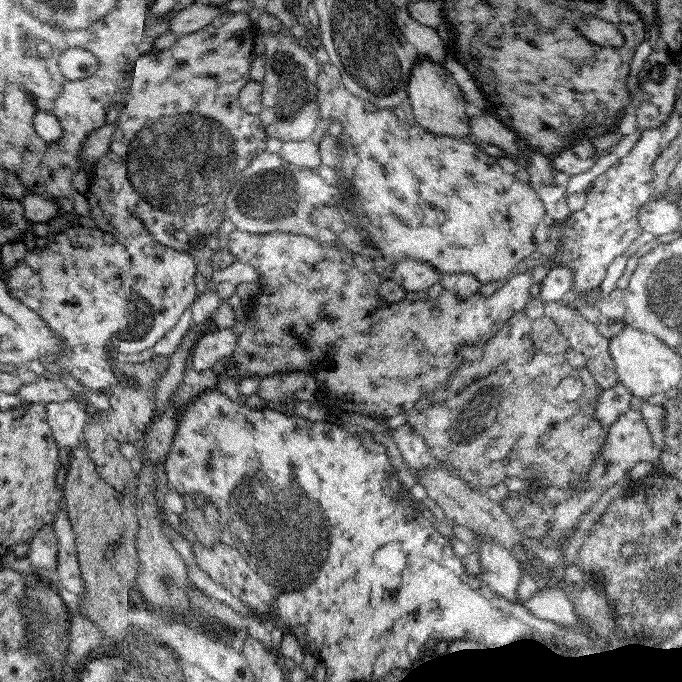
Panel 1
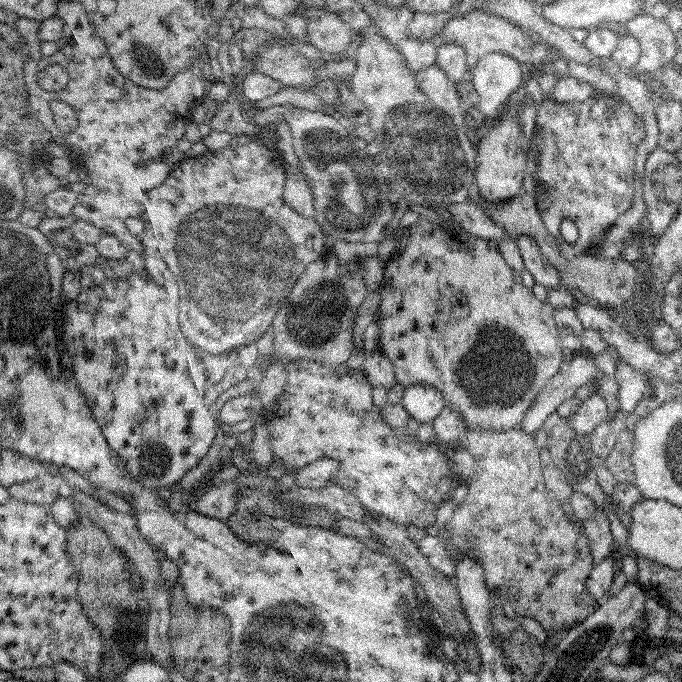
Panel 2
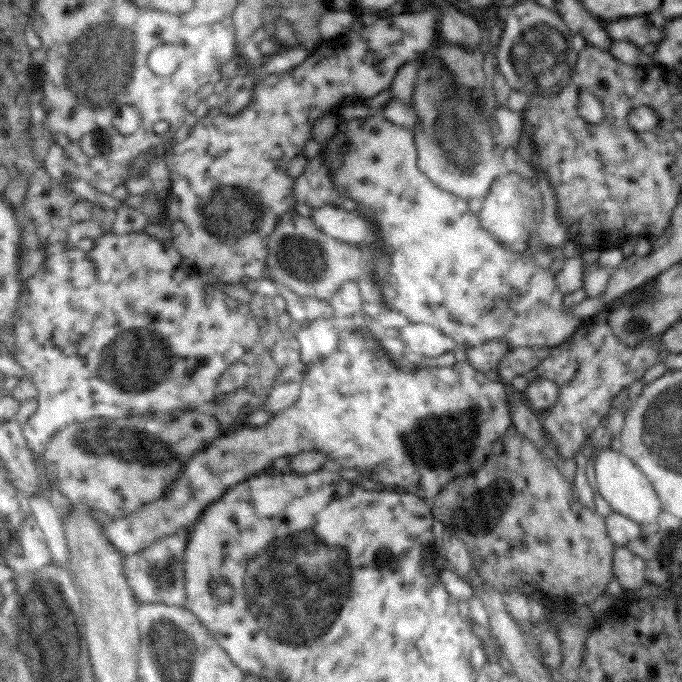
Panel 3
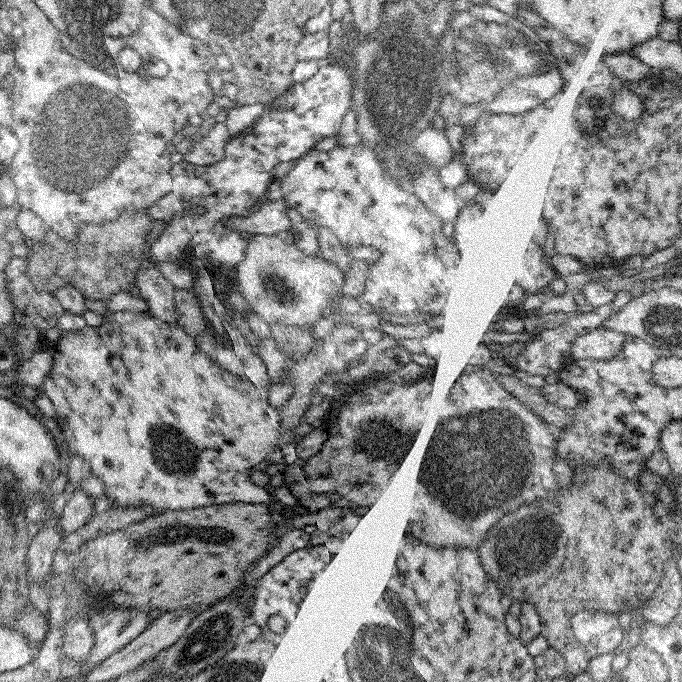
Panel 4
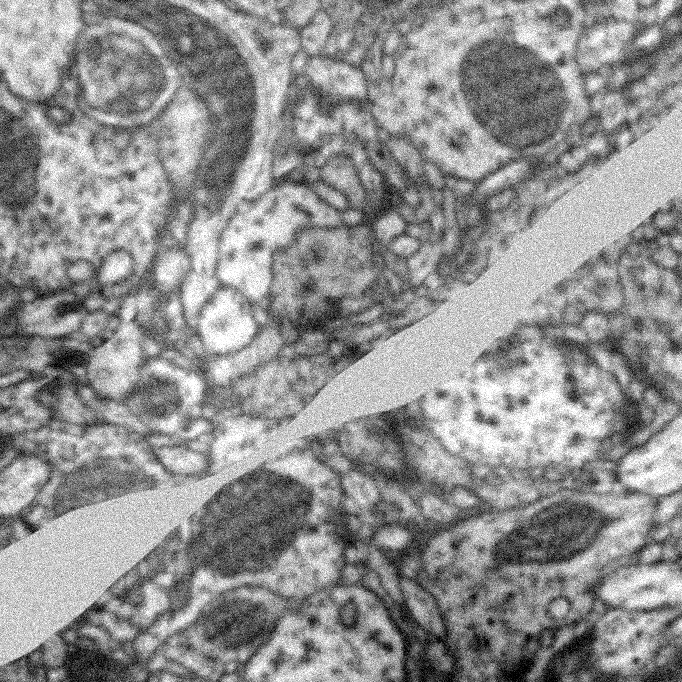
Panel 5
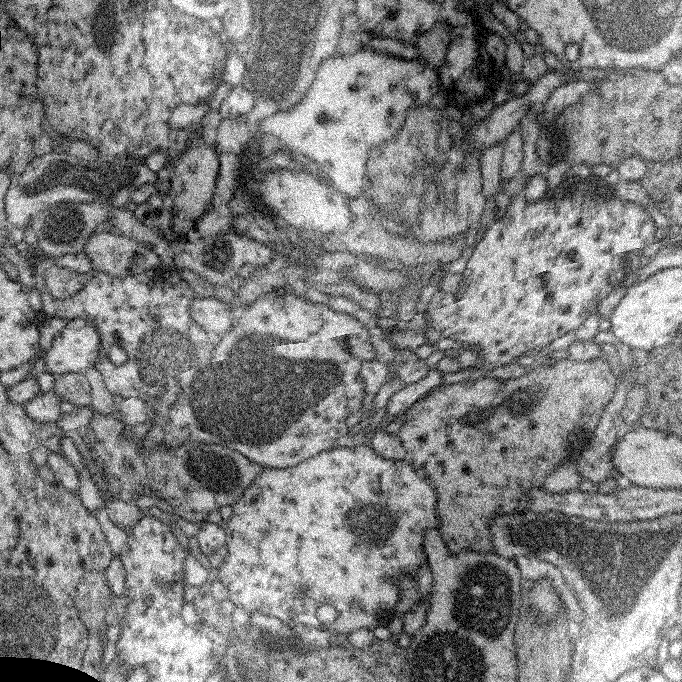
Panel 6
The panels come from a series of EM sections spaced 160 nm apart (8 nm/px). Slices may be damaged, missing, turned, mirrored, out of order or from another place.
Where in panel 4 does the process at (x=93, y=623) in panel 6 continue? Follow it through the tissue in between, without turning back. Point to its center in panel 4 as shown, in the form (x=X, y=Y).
(x=646, y=671)

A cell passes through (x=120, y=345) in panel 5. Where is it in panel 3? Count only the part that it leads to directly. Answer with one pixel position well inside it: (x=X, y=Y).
(x=506, y=210)

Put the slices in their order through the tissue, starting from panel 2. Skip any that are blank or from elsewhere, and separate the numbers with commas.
2, 1, 3, 4, 6, 5

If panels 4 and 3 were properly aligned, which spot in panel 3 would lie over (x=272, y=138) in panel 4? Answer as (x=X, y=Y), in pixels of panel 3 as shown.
(x=306, y=92)

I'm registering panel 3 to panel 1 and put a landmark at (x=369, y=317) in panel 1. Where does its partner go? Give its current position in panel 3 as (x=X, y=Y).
(x=399, y=386)

